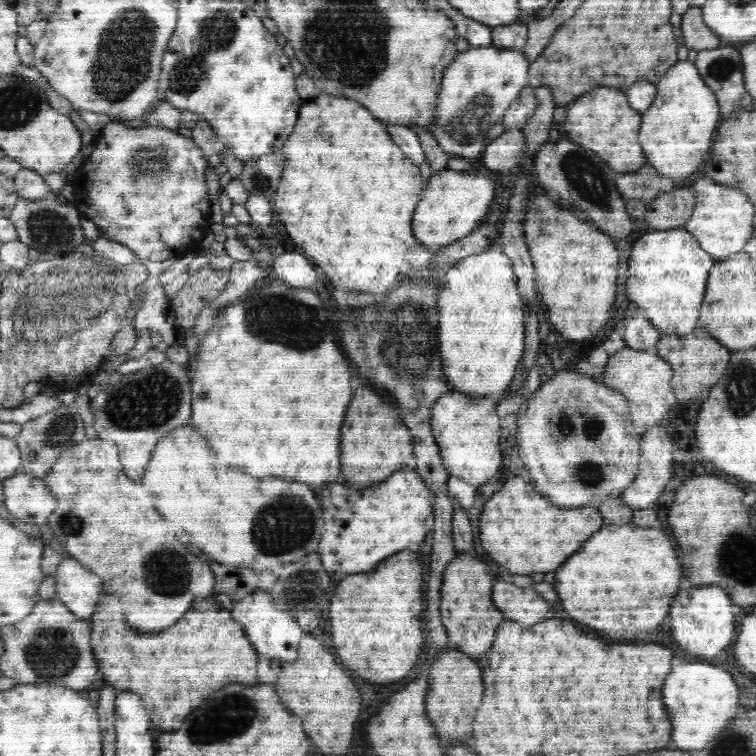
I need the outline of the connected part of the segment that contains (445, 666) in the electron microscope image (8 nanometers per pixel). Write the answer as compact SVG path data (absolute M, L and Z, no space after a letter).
M453 646L446 647L442 654L438 656L438 662L432 666L430 686L428 690L428 718L432 720L432 726L436 729L436 734L440 737L440 742L444 748L450 748L454 744L464 744L472 736L474 718L480 706L480 698L484 694L484 682L480 682L481 670L478 661L472 657L465 656L464 653L457 652Z

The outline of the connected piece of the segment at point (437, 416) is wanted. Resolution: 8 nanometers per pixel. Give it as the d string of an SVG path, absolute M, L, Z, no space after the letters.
M451 390L435 402L431 421L436 444L450 476L461 478L477 488L480 487L478 484L490 482L503 458L500 446L501 424L495 398L472 397Z

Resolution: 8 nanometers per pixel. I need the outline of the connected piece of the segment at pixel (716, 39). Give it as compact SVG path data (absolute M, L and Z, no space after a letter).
M690 6L686 13L680 17L681 43L684 47L699 52L724 45L723 39L705 25L701 7Z

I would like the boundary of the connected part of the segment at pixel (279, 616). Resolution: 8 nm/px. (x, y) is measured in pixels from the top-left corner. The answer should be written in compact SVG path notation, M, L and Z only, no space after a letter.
M256 591L245 596L232 607L232 616L240 622L252 648L260 652L260 657L270 660L294 662L299 652L299 642L305 635L298 621L288 611L284 611L268 591Z

